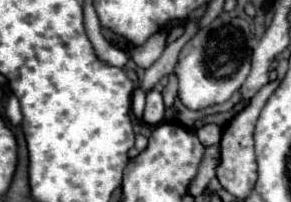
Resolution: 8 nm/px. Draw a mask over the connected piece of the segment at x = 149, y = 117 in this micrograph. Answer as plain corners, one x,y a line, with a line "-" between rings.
151,89
147,93
147,103
145,103
145,113
143,113
143,121
149,125
157,125
165,119
165,105
163,105
163,97
157,89

